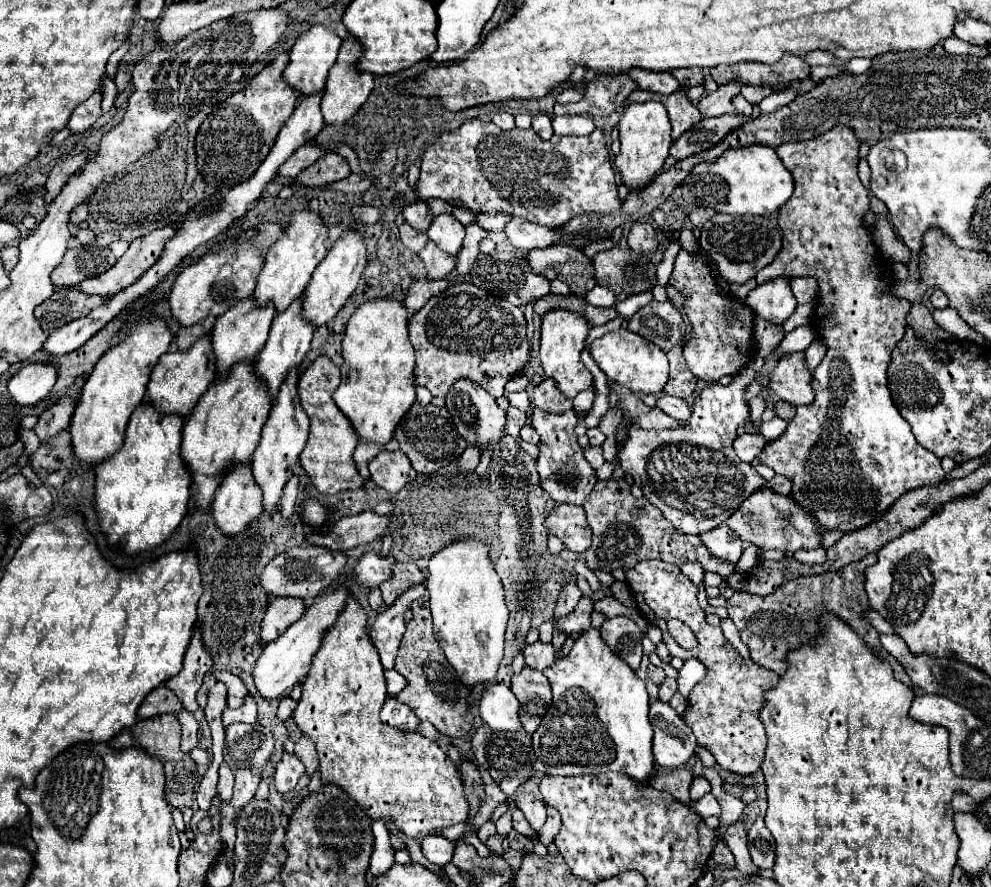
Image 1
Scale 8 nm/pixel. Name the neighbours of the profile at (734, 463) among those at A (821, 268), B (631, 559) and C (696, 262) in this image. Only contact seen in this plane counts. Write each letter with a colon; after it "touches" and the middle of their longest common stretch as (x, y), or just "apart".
A: touches (788, 481)
B: touches (665, 517)
C: touches (741, 371)

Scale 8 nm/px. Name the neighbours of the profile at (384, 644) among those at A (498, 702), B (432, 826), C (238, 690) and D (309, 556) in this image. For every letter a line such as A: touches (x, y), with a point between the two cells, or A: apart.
A: apart
B: touches (376, 650)
C: apart
D: apart

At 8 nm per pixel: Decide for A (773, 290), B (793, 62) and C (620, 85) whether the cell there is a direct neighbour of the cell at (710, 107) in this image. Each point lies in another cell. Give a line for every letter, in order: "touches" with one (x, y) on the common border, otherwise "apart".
A: apart
B: touches (731, 82)
C: apart

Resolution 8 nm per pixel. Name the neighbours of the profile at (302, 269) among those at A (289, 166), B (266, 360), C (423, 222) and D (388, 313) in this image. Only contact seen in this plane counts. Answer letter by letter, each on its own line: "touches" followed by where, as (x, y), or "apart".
A: apart
B: touches (289, 304)
C: apart
D: apart

